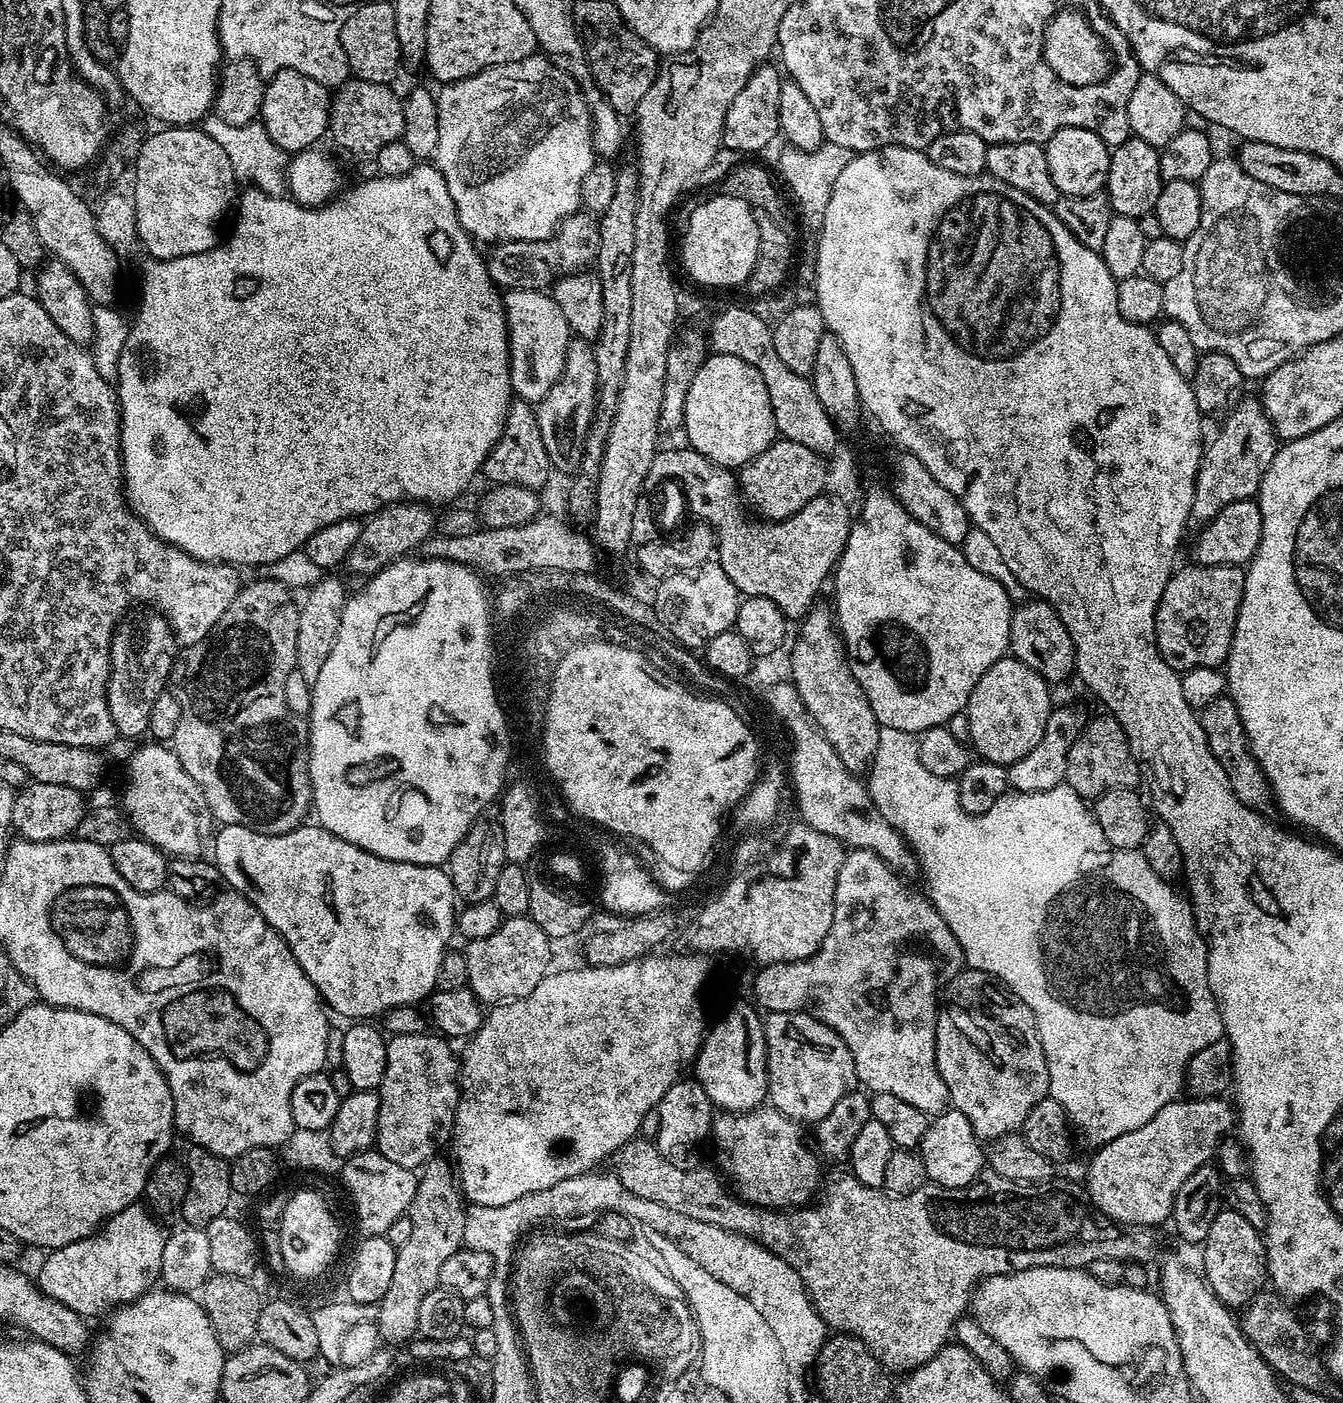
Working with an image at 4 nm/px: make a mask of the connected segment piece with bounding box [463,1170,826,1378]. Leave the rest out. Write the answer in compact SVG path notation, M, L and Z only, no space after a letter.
M596 1170L591 1174L566 1178L554 1186L523 1195L504 1206L471 1204L465 1209L467 1218L466 1229L463 1230L463 1247L486 1252L492 1257L500 1256L506 1248L515 1249L521 1237L545 1225L542 1223L560 1220L575 1208L580 1212L604 1212L609 1208L612 1212L621 1212L645 1224L648 1232L657 1232L662 1234L662 1238L670 1238L670 1242L674 1242L674 1246L678 1246L686 1258L694 1258L694 1262L698 1262L706 1274L714 1274L714 1278L726 1286L739 1289L751 1299L758 1314L762 1314L770 1326L774 1338L778 1338L789 1377L796 1378L815 1365L816 1355L820 1353L820 1347L826 1339L826 1325L816 1313L798 1274L785 1260L778 1259L759 1242L753 1242L738 1232L722 1232L718 1226L710 1226L710 1222L698 1222L698 1218L686 1218L686 1214L677 1214L667 1206L658 1206L658 1202L638 1198L626 1190L615 1175L603 1176L600 1170Z

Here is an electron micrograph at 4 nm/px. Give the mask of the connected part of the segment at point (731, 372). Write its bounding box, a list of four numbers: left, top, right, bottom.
[682,355,778,470]

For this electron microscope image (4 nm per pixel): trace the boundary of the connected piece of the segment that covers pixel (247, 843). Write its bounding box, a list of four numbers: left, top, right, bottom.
[214,825,458,1022]

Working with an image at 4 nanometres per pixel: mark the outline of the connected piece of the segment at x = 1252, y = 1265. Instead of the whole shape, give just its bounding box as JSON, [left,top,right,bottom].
[1202,1210,1266,1310]

